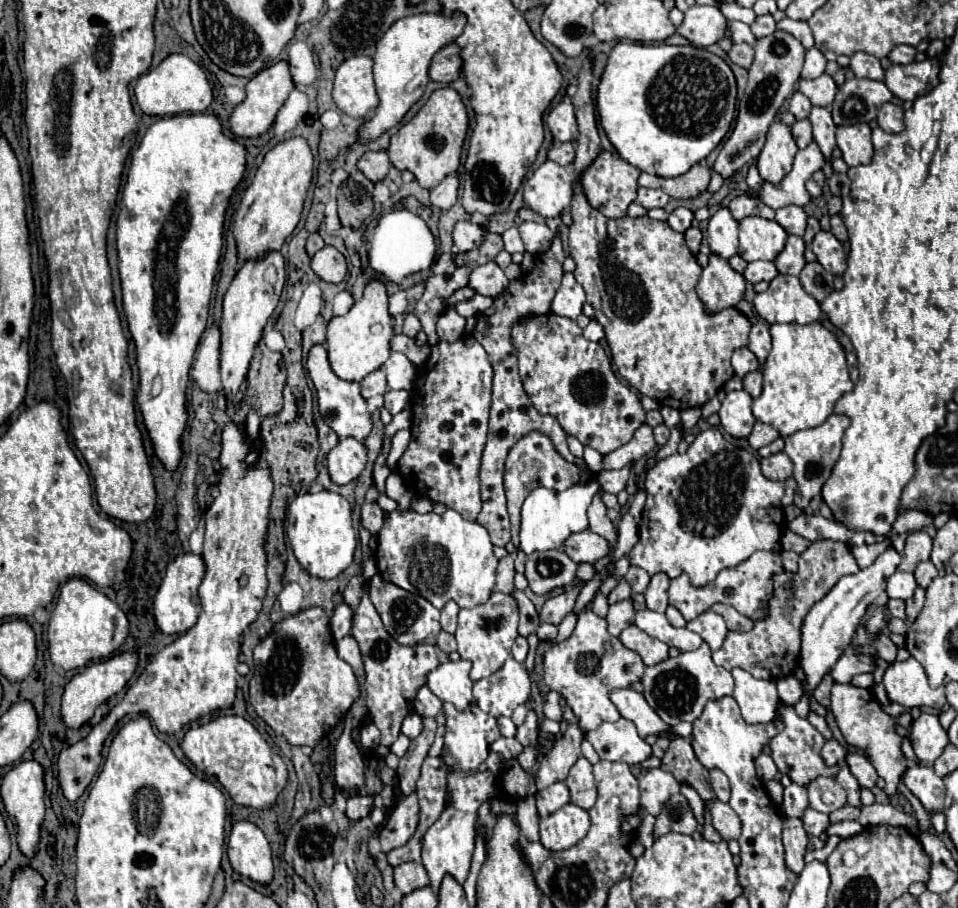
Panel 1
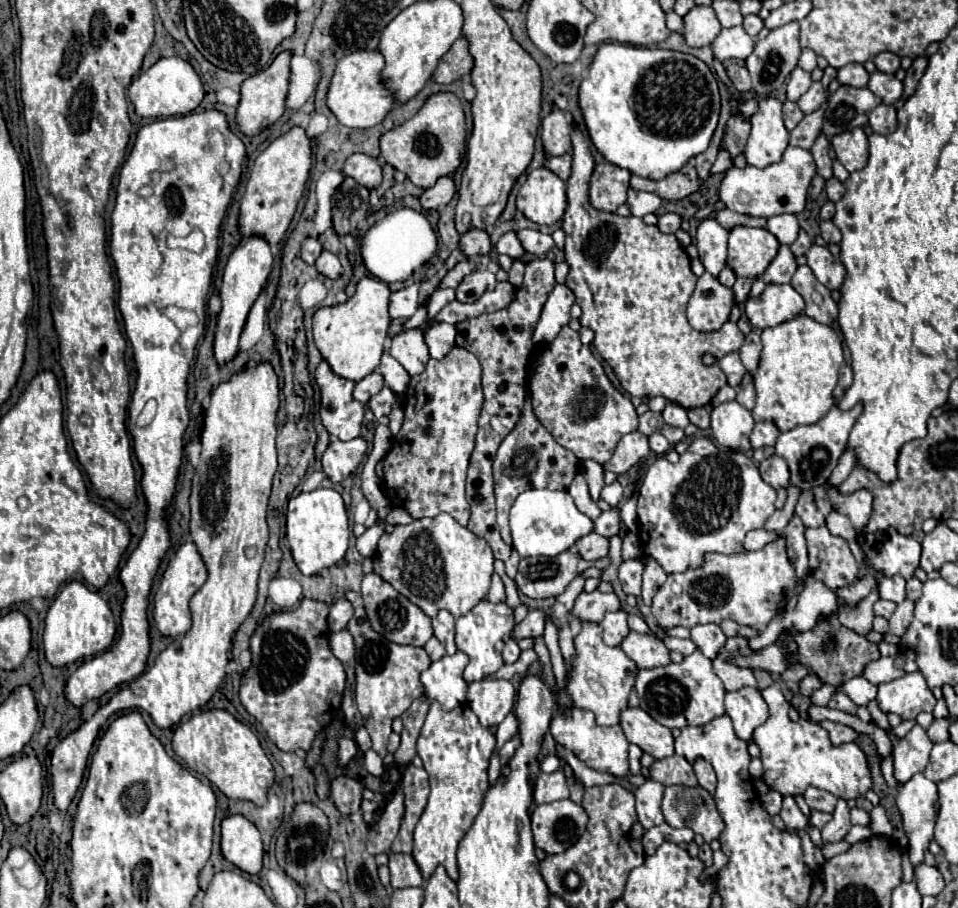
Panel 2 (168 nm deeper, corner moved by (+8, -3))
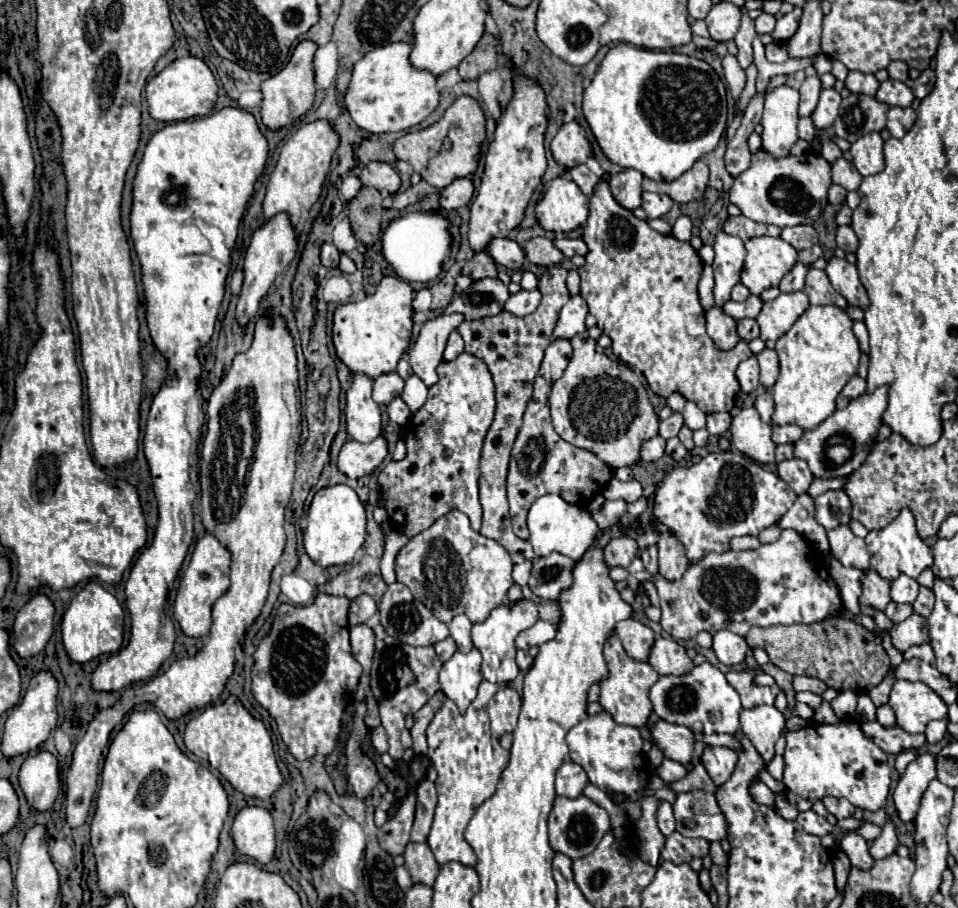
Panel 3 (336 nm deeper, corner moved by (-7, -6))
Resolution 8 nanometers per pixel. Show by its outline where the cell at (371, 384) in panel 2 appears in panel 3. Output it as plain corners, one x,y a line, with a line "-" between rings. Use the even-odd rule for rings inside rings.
390,372
390,374
384,374
384,376
380,376
380,378
374,380
372,398
374,398
376,404
386,406
386,404
390,404
396,396
402,394
402,388
404,388
404,380
402,380
396,372

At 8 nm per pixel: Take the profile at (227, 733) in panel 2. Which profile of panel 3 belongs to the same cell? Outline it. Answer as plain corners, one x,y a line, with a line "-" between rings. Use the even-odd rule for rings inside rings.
230,696
222,704
212,704
204,712
196,714
186,724
184,744
192,754
218,770
244,796
268,800
284,782
268,730
240,704
236,696

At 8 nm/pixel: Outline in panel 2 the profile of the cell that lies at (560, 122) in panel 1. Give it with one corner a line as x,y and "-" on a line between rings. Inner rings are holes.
553,109
541,123
541,139
545,153
551,157
565,155
571,151
571,127
565,119
565,113
561,109

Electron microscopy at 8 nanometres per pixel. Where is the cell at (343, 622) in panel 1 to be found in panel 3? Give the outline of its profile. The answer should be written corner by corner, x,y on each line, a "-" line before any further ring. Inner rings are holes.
358,596
358,598
354,598
350,602
350,610
348,610
348,622
350,622
350,626
364,624
376,610
378,610
378,606
374,604
372,596

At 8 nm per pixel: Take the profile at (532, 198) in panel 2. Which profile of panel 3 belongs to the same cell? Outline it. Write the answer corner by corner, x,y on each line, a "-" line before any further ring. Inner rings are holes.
554,178
544,184
544,196
536,204
536,218
544,230
570,232
588,218
588,198
570,178

